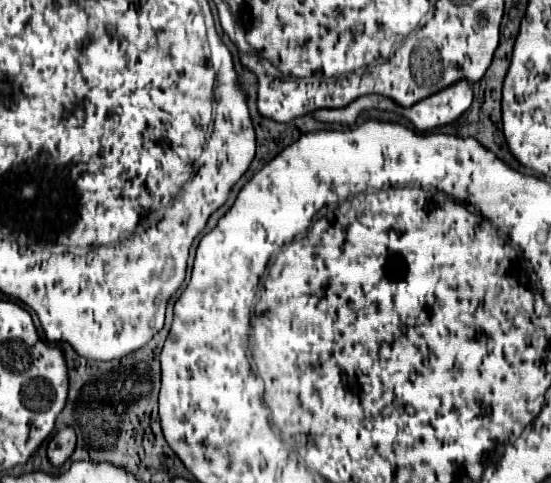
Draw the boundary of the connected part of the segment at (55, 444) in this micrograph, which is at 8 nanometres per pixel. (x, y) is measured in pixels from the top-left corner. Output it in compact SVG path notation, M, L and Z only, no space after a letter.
M71 426L57 430L47 444L47 456L53 466L63 466L63 462L73 454L73 450L75 450L75 430Z

